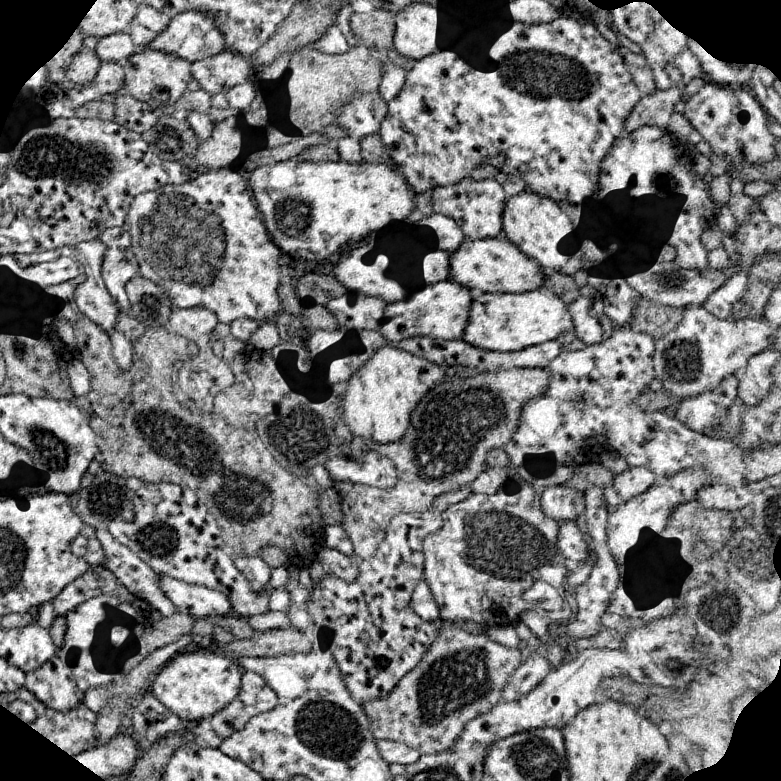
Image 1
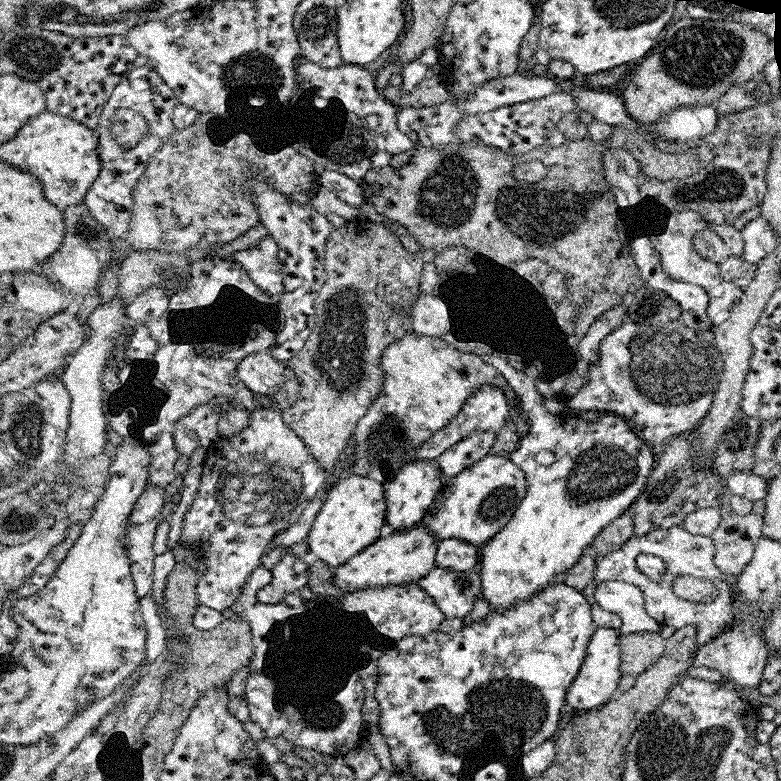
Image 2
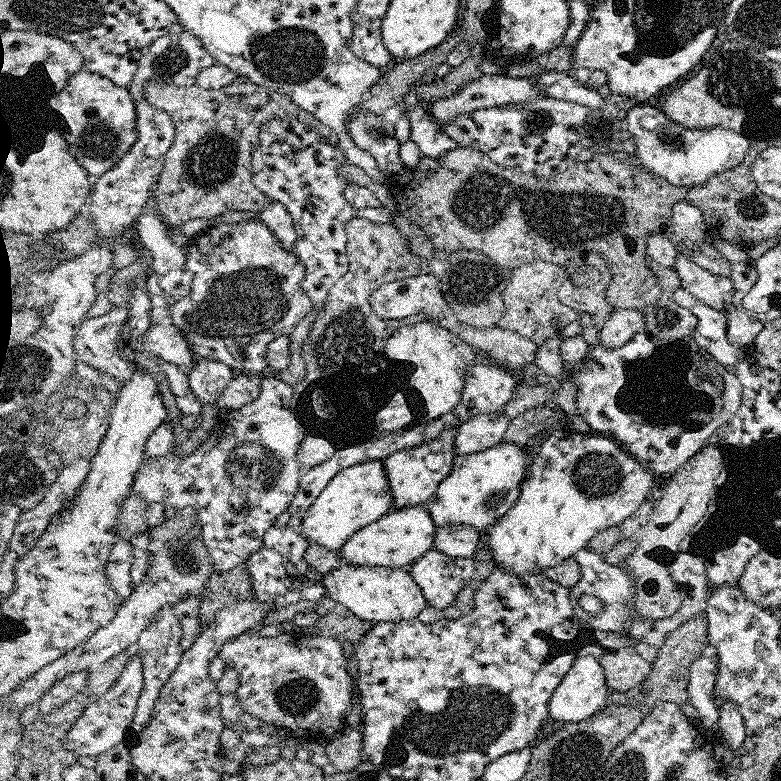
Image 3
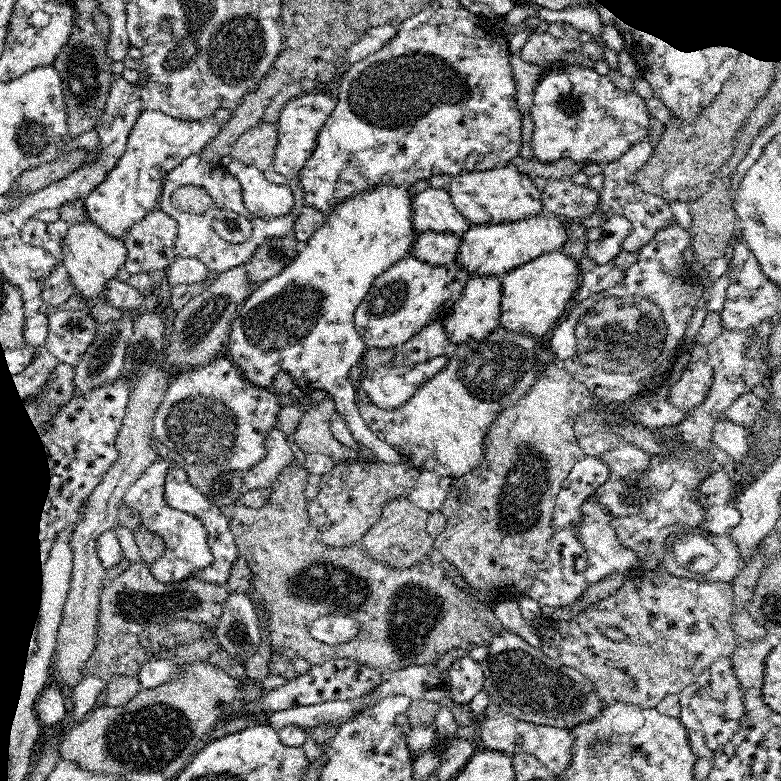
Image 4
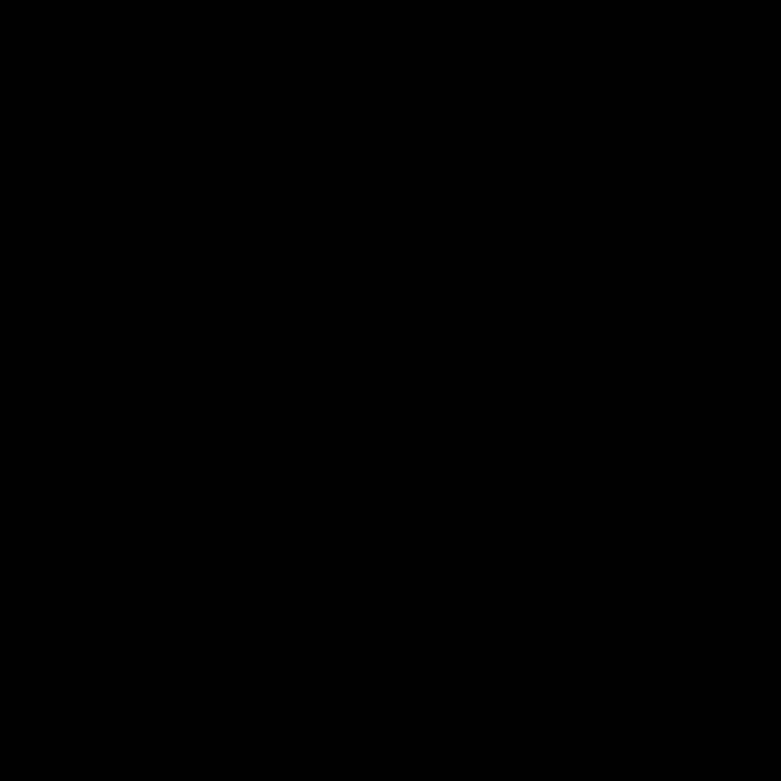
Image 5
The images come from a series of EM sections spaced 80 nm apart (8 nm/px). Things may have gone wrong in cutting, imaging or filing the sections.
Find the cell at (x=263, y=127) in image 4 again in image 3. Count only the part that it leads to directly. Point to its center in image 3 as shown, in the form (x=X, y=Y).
(x=625, y=669)

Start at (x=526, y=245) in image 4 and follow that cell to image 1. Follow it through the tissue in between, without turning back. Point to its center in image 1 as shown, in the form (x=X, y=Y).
(x=480, y=264)

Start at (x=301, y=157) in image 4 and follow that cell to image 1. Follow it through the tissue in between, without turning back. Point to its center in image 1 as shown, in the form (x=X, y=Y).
(x=420, y=28)

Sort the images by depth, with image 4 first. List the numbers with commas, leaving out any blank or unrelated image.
4, 2, 3, 1

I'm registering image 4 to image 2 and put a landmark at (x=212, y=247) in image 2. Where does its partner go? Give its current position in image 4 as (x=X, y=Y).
(x=651, y=578)

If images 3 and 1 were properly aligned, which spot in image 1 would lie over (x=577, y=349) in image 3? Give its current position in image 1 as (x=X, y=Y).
(x=245, y=326)

